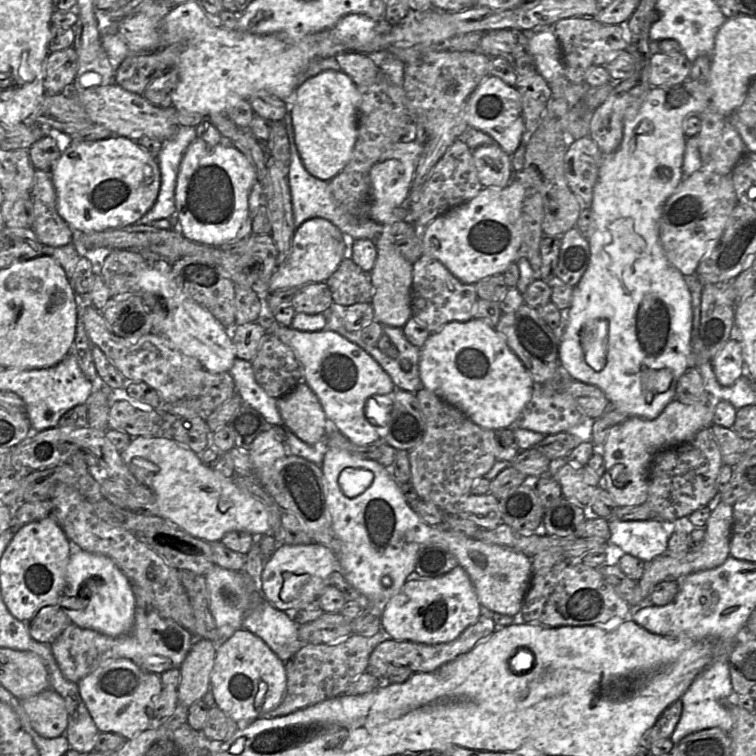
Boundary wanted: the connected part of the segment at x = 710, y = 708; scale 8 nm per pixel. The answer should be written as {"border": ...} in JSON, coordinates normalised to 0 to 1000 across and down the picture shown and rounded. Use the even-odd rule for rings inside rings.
{"border":[[[960,860],[918,898],[901,922],[903,930],[902,944],[886,975],[892,985],[898,983],[906,974],[931,964],[950,962],[966,970],[970,963],[967,935],[972,921],[975,922],[967,903],[963,860]]]}

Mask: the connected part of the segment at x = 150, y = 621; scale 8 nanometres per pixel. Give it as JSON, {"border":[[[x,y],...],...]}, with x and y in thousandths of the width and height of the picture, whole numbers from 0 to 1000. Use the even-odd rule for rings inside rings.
{"border":[[[180,804],[177,827],[165,839],[146,843],[94,825],[66,852],[66,856],[83,894],[103,903],[134,878],[156,870],[172,872],[187,884],[208,892],[226,884],[237,885],[257,849],[258,843],[253,836],[231,820],[214,816],[206,806],[198,811],[183,811]]]}

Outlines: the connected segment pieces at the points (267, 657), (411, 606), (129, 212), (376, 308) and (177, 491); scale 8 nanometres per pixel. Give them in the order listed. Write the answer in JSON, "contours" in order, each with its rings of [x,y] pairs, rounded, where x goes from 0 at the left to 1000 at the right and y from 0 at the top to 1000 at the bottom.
{"contours":[[[[317,831],[287,854],[278,903],[287,934],[323,963],[372,930],[380,906],[377,876],[343,841]]],[[[604,747],[579,763],[537,767],[530,782],[515,792],[504,828],[515,844],[560,852],[590,851],[603,845],[620,827],[630,823],[636,808],[628,778],[618,757]]],[[[159,179],[126,187],[94,184],[66,229],[75,280],[98,307],[177,296],[204,270],[212,247],[208,210],[180,187]]],[[[508,304],[493,320],[499,328],[499,341],[489,360],[493,377],[491,405],[495,425],[505,430],[532,434],[544,421],[545,349],[525,331],[522,313],[515,304]]],[[[176,578],[159,602],[183,638],[205,652],[210,671],[209,683],[230,690],[253,709],[279,718],[291,716],[306,702],[328,704],[340,710],[356,705],[356,679],[344,661],[316,647],[307,632],[300,632],[269,614],[261,599],[231,582],[216,578]]]]}

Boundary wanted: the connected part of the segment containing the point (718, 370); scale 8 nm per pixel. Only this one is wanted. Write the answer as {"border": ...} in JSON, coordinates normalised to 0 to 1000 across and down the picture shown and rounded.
{"border":[[[964,448],[942,476],[942,485],[948,504],[955,511],[970,509],[987,492],[980,454]]]}

